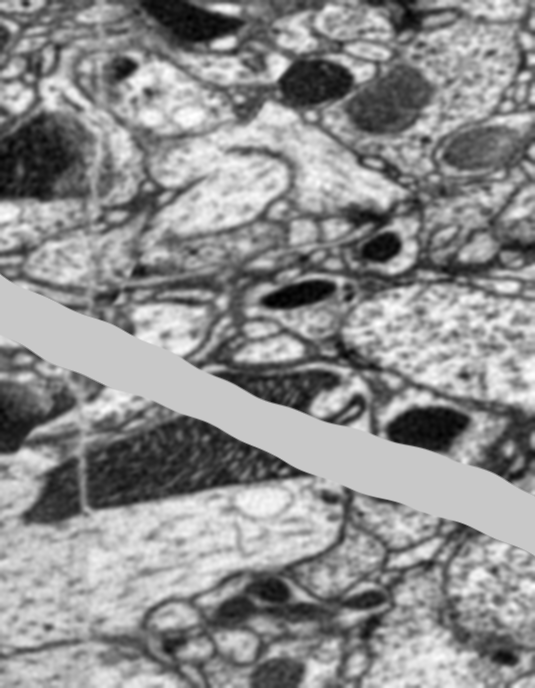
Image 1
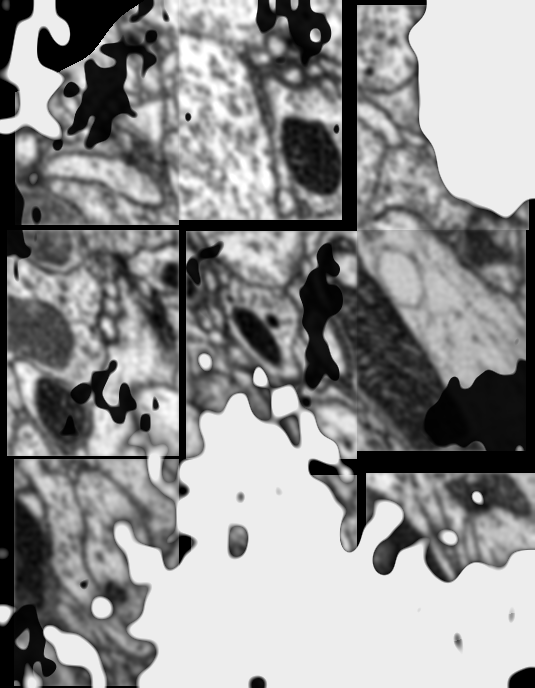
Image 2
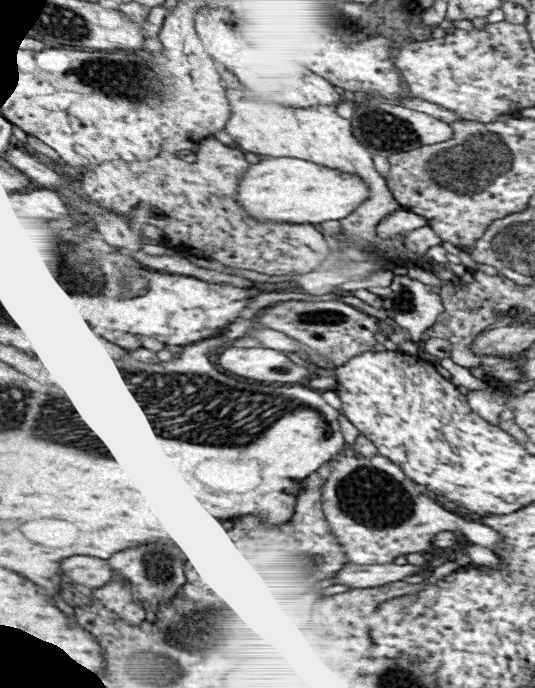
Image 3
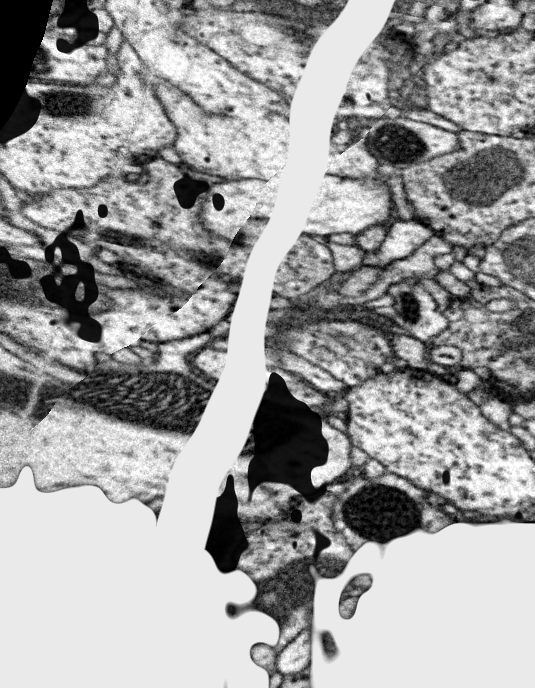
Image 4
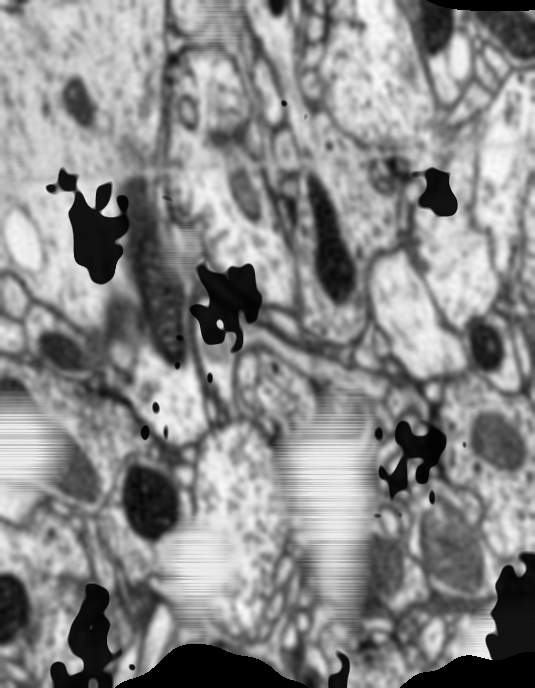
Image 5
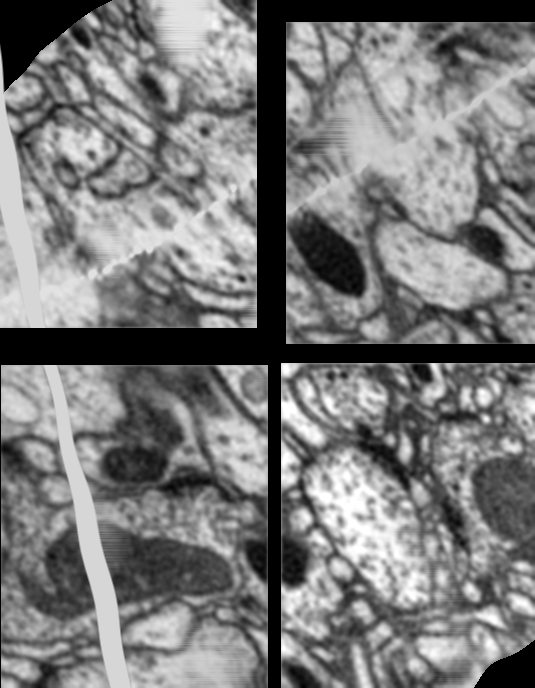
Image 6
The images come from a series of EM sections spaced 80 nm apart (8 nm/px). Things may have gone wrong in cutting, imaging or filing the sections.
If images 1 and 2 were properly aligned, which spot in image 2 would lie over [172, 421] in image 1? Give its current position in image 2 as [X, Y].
[360, 392]

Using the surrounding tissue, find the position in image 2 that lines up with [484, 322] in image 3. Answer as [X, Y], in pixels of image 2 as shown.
[127, 205]

